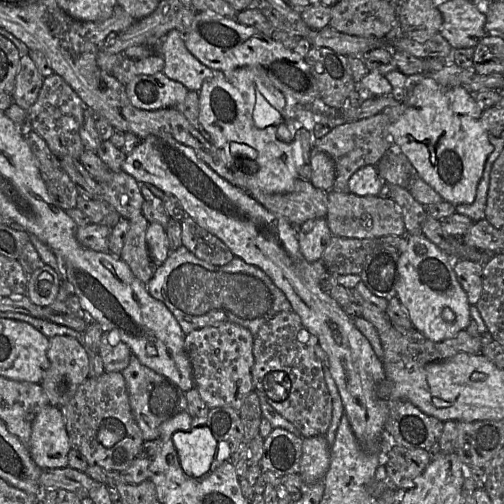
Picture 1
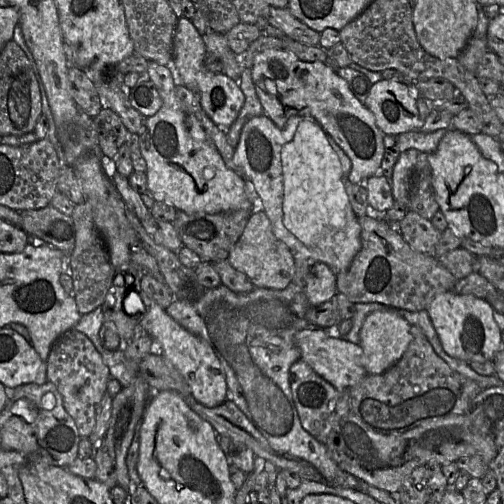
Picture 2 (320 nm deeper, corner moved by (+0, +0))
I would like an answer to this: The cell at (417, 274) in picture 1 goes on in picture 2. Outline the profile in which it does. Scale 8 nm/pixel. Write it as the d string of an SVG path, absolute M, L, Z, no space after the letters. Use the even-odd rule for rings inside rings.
M453 290L437 295L427 310L444 350L467 363L493 361L502 348L502 332L494 318L495 309L489 302Z

